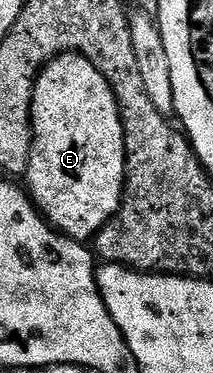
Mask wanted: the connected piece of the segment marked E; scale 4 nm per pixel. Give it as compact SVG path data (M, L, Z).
M60 53L57 57L52 57L41 70L41 74L37 76L31 99L31 119L33 120L33 146L29 156L29 169L23 174L24 180L29 180L27 192L45 220L57 232L64 233L73 241L92 242L97 232L121 212L121 197L125 193L125 124L121 122L121 108L117 102L117 96L113 94L111 83L97 70L95 63L91 63L91 59L87 59L81 53Z

